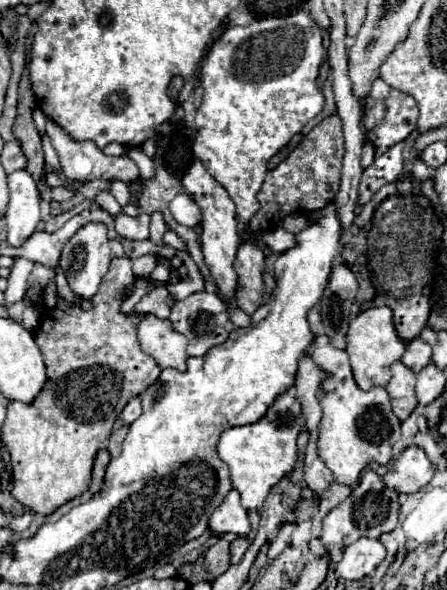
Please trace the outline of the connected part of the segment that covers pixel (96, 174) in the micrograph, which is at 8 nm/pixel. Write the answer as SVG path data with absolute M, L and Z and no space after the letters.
M51 119L47 121L47 135L61 159L61 167L63 167L63 175L67 179L73 179L73 181L91 181L91 179L105 179L105 181L123 181L123 183L131 183L131 181L137 181L139 179L139 169L137 165L127 157L109 157L109 155L103 155L103 151L99 147L95 147L95 143L92 141L75 141L71 139L57 123L53 123Z

